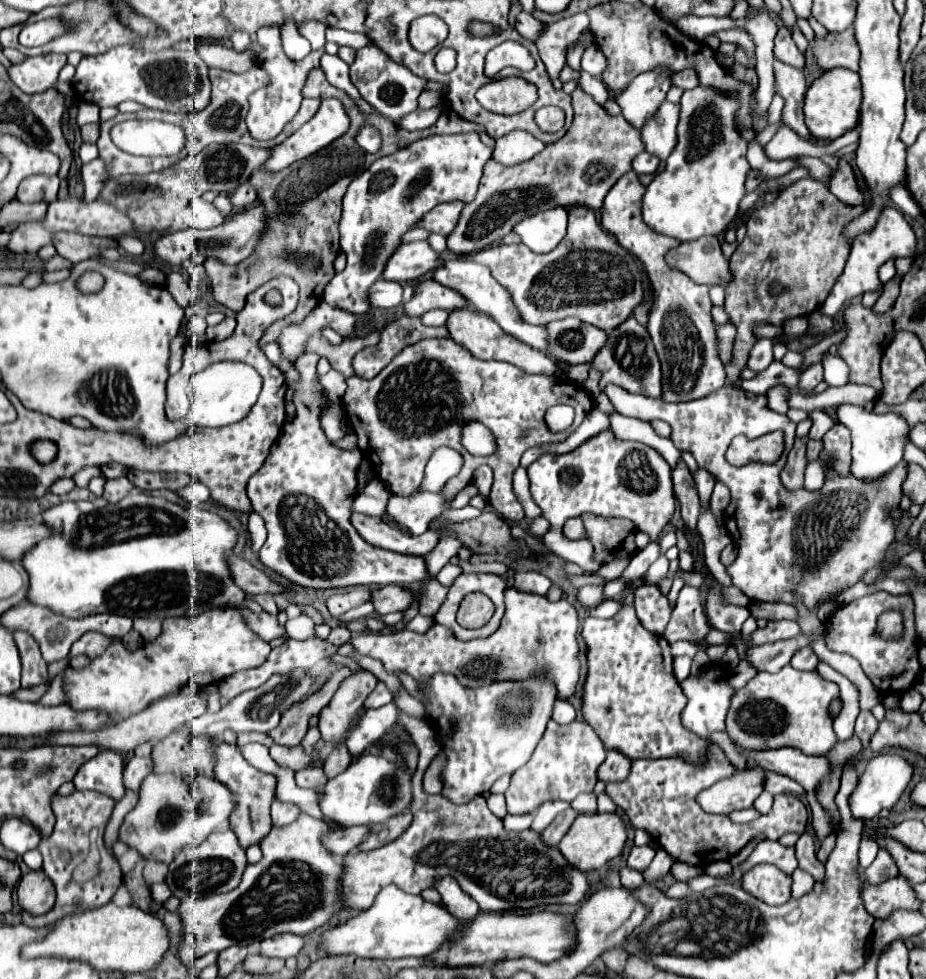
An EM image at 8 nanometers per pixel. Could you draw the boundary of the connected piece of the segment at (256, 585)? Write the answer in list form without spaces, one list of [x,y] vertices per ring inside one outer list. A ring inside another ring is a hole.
[[[229,555],[227,565],[229,565],[229,573],[233,577],[233,583],[237,583],[237,587],[241,587],[245,593],[253,593],[253,595],[257,595],[257,593],[271,593],[271,595],[287,593],[281,585],[269,581],[269,577],[261,569],[249,565],[247,561],[243,561],[237,555]]]

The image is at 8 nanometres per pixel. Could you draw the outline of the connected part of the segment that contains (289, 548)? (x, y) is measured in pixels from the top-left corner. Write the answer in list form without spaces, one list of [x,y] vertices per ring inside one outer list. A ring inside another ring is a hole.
[[[303,353],[295,361],[295,369],[299,371],[299,381],[287,383],[293,389],[293,403],[297,407],[295,417],[283,425],[281,435],[273,443],[265,465],[247,481],[247,497],[255,513],[259,513],[265,521],[267,541],[259,551],[259,561],[285,577],[293,585],[311,587],[311,589],[339,589],[339,587],[355,587],[355,585],[389,585],[389,583],[421,583],[425,581],[427,569],[423,557],[401,555],[381,547],[367,543],[351,525],[351,505],[357,493],[357,465],[363,457],[359,449],[343,451],[335,447],[325,431],[321,429],[321,387],[317,383],[315,365],[319,361],[317,353]]]

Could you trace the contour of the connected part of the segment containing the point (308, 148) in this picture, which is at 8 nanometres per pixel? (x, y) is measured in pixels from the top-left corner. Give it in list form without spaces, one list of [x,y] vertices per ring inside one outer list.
[[[323,99],[319,111],[311,117],[309,123],[305,123],[299,131],[295,131],[295,133],[293,133],[289,139],[285,139],[281,145],[277,145],[277,147],[271,149],[271,155],[269,155],[269,159],[261,165],[261,169],[269,171],[269,173],[281,171],[281,169],[285,169],[285,167],[291,165],[291,163],[295,163],[295,161],[299,161],[299,159],[305,159],[305,157],[309,157],[309,155],[313,155],[313,153],[317,153],[321,147],[325,147],[325,145],[329,145],[333,139],[341,137],[341,133],[345,133],[347,127],[349,127],[349,117],[347,117],[344,106],[339,99]]]

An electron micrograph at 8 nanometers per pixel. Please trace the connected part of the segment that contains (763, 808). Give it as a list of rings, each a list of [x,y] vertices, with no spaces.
[[[763,791],[763,793],[757,797],[757,801],[755,801],[753,807],[755,807],[761,815],[765,815],[765,813],[769,813],[771,805],[773,805],[773,795],[767,793],[767,791]]]

